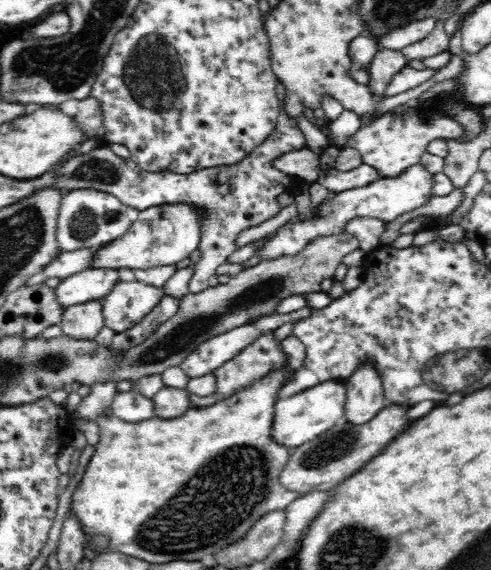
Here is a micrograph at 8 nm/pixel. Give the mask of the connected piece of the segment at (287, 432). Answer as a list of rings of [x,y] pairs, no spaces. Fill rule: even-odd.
[[[329,380],[275,402],[273,439],[290,449],[310,442],[344,418],[347,388],[343,380]]]

